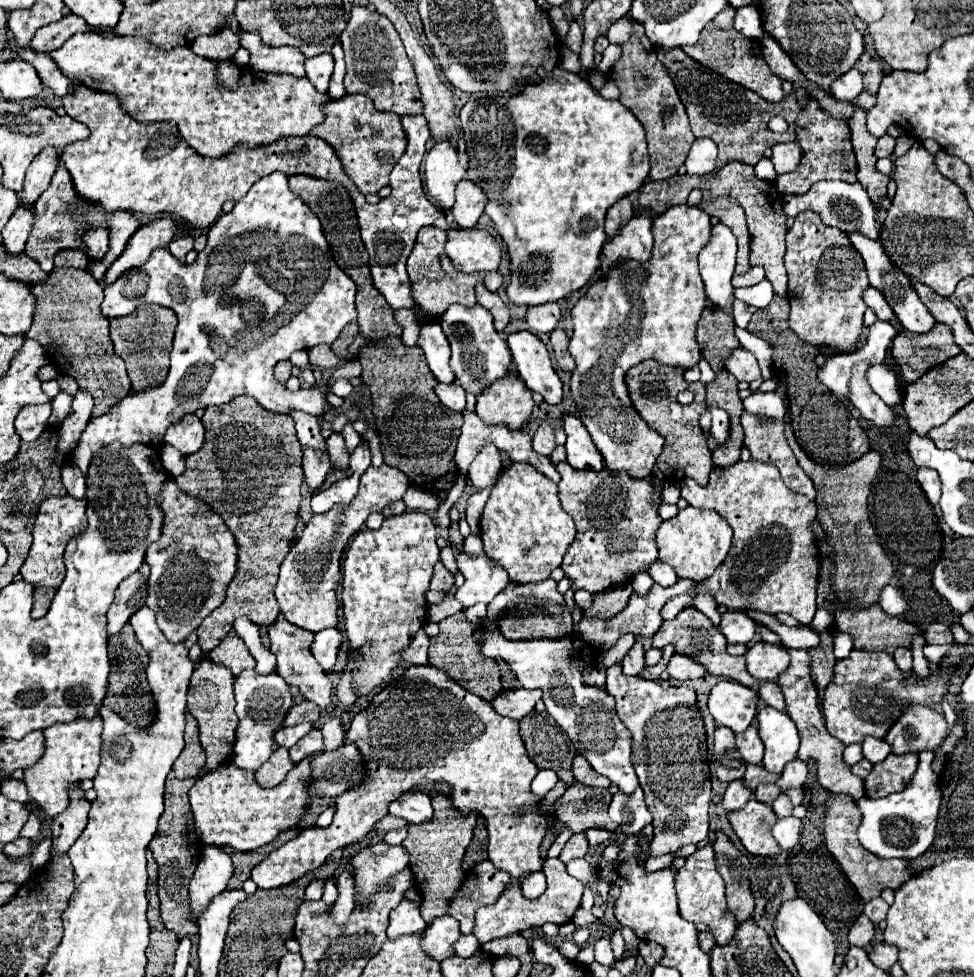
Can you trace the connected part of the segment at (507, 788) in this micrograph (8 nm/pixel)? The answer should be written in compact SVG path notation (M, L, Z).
M412 665L410 669L406 669L404 675L388 683L388 687L384 687L380 693L376 693L366 709L362 709L352 719L346 739L354 743L364 757L364 785L358 789L348 789L348 793L336 799L336 813L330 827L302 829L292 841L272 851L260 865L256 865L250 879L258 885L258 889L282 887L300 879L304 873L314 871L336 849L364 839L364 835L370 833L374 825L388 813L388 805L396 801L402 793L428 783L448 783L452 787L452 805L458 811L462 811L464 815L478 813L484 817L488 829L488 859L494 863L496 869L508 871L512 879L522 879L528 873L542 871L542 857L538 849L556 817L544 817L544 813L536 813L534 809L542 801L542 797L530 791L530 783L536 777L538 767L526 755L524 743L518 733L518 723L514 719L496 715L488 701L468 693L446 671L436 669L434 665Z

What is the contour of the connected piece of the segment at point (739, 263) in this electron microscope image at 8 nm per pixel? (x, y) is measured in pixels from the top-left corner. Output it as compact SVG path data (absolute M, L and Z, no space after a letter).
M718 197L716 201L700 201L698 207L706 211L708 215L716 215L720 219L720 223L728 225L734 235L738 237L738 259L736 259L736 273L744 275L750 271L750 235L746 229L746 217L744 217L744 209L726 197Z

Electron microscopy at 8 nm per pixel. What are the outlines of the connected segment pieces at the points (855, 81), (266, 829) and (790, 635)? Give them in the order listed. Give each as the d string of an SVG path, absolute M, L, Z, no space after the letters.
M850 69L848 73L844 73L832 83L832 93L836 95L836 99L846 103L852 103L862 93L862 89L864 89L864 83L858 69Z
M314 755L296 763L286 775L286 779L272 789L260 787L254 781L252 771L238 769L234 763L224 763L206 777L196 779L196 785L190 789L190 805L196 819L196 835L206 845L230 845L236 851L254 851L274 841L280 831L298 827L302 815L308 811L312 759Z
M744 611L744 613L748 617L752 617L758 625L764 625L770 631L774 631L782 639L782 645L786 649L814 649L820 645L818 635L808 627L788 627L788 625L776 621L774 615L760 613L760 611Z

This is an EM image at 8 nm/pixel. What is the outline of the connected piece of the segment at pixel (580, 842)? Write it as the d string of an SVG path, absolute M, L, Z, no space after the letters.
M576 833L576 835L572 835L572 837L570 837L570 841L566 843L566 847L562 849L560 859L562 859L564 863L568 863L568 861L572 861L572 859L586 857L586 853L588 853L588 851L590 851L590 845L588 845L588 841L586 841L584 833Z

